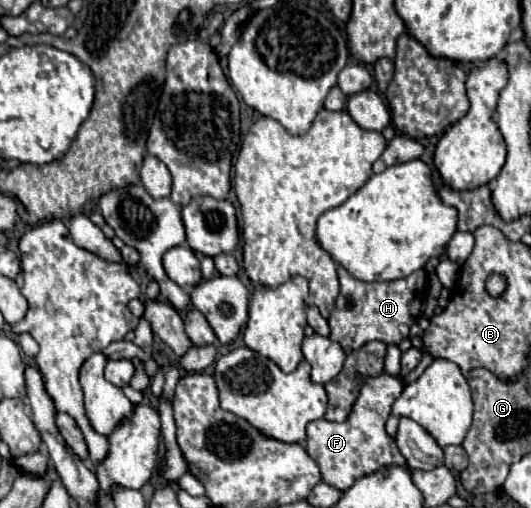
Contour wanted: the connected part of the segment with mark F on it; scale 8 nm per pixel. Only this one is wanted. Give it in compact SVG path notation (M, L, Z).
M422 361L410 375L406 377L392 377L388 373L380 375L380 377L370 377L370 379L362 379L362 389L360 395L354 403L354 409L350 413L350 417L344 423L330 423L326 419L318 419L312 421L306 427L308 439L306 439L306 451L308 455L318 463L320 471L322 471L322 479L326 483L330 483L332 487L338 487L340 491L346 491L354 485L356 479L366 477L374 471L378 471L384 465L404 465L404 459L394 443L392 437L388 437L384 423L390 415L392 403L396 401L396 397L402 393L402 389L412 383L418 373L422 373L432 361Z

